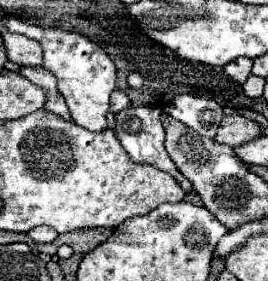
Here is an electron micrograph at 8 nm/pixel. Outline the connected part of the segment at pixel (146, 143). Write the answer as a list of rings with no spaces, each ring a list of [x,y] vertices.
[[[150,105],[128,107],[128,109],[124,109],[116,115],[116,137],[120,139],[122,147],[126,149],[126,153],[130,155],[132,161],[150,163],[150,165],[170,173],[176,179],[176,183],[182,187],[182,191],[188,193],[188,191],[192,191],[190,181],[176,169],[176,165],[172,163],[172,159],[168,157],[168,153],[164,149],[164,129],[162,129],[162,123],[160,123],[160,115],[162,115],[162,111],[158,107],[150,107]]]

